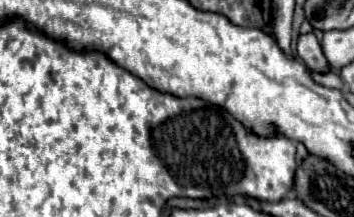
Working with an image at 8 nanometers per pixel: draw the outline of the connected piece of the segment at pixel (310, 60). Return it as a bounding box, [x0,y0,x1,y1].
[297,33,331,73]

